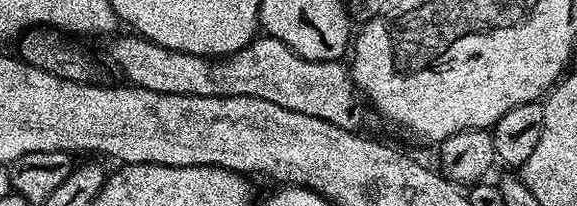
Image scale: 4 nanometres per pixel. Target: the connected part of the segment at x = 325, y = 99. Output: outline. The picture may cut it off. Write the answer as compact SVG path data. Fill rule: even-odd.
M126 34L130 36L115 35L114 41L110 44L110 56L114 59L114 64L127 76L129 83L136 88L147 88L148 90L156 90L164 94L192 94L193 96L251 96L252 98L264 98L264 102L276 102L276 106L284 106L284 110L292 110L296 114L308 114L312 118L324 118L324 122L332 122L332 126L340 126L341 128L349 128L351 130L361 129L362 124L362 108L358 105L360 93L356 87L351 69L345 68L345 63L337 60L309 60L300 54L296 54L288 46L284 46L284 42L280 42L275 36L265 34L259 35L246 48L241 48L239 52L232 53L231 56L225 58L207 58L205 56L193 56L187 52L173 52L159 44L153 44L150 40L145 40L137 34Z

